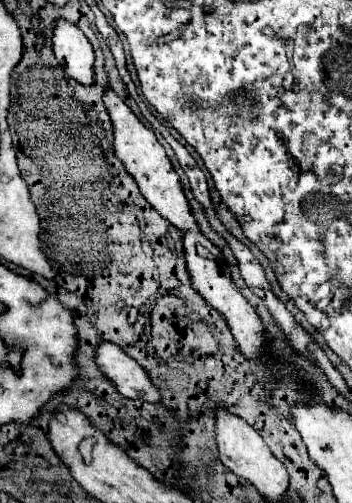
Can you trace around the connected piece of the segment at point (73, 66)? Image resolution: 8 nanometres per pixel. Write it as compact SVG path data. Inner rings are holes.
M58 21L54 29L54 55L68 77L82 85L94 83L94 51L86 35L68 21Z

